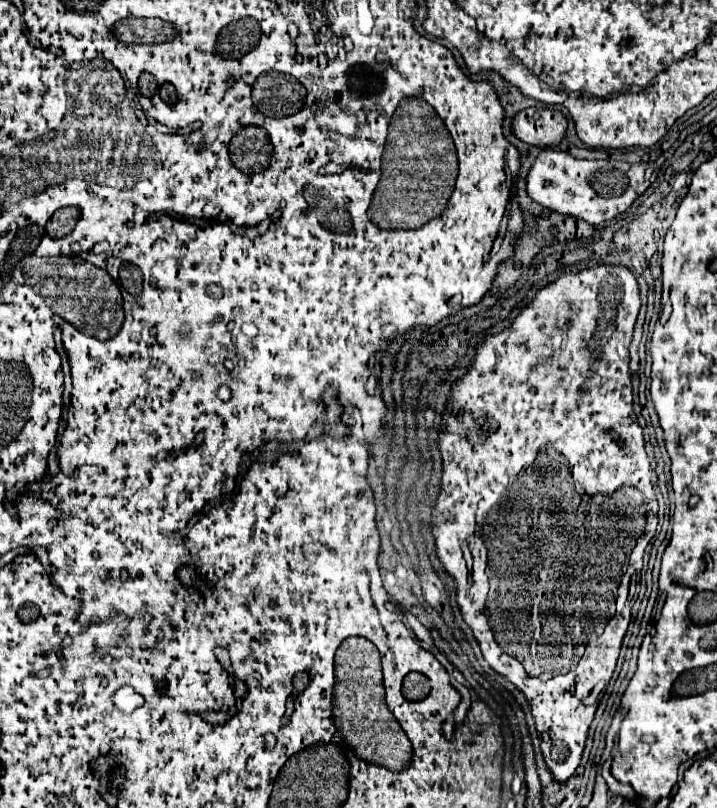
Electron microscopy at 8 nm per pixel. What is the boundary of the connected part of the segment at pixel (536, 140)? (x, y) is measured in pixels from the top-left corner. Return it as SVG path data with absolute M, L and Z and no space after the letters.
M547 107L523 109L513 117L511 123L511 131L517 139L541 149L561 143L561 139L565 137L565 129L567 119L563 117L563 113Z

